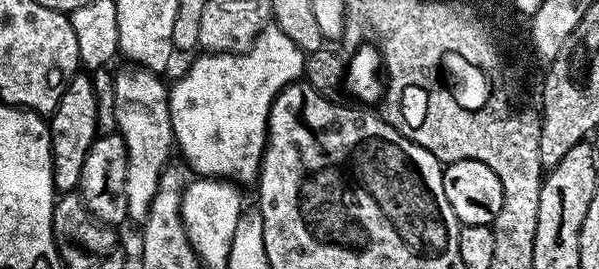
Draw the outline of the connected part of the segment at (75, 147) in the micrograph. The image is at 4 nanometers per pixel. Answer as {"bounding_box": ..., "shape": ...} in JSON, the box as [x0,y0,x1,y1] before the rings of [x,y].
{"bounding_box":[48,73,98,193],"shape":[[[78,73],[65,87],[59,105],[48,116],[49,140],[53,154],[53,189],[57,193],[73,193],[81,186],[83,161],[87,161],[87,149],[91,149],[98,136],[96,125],[95,85],[88,74]]]}

